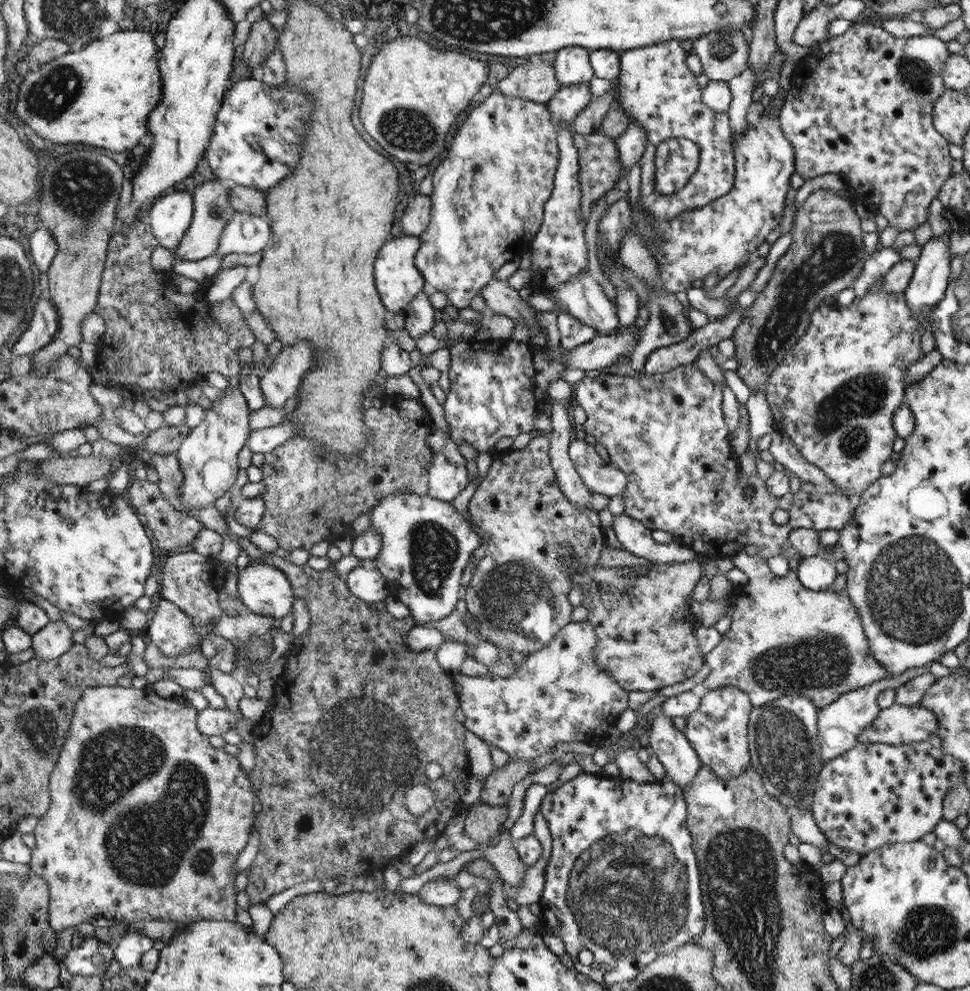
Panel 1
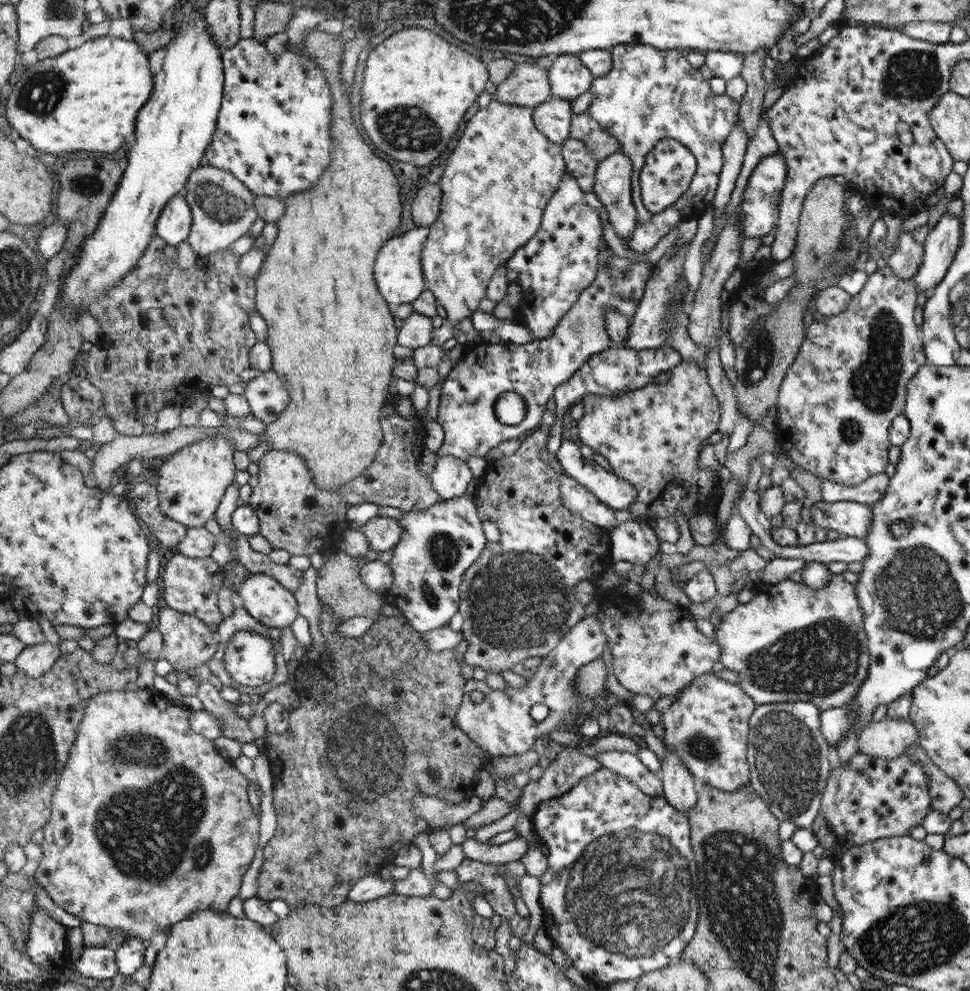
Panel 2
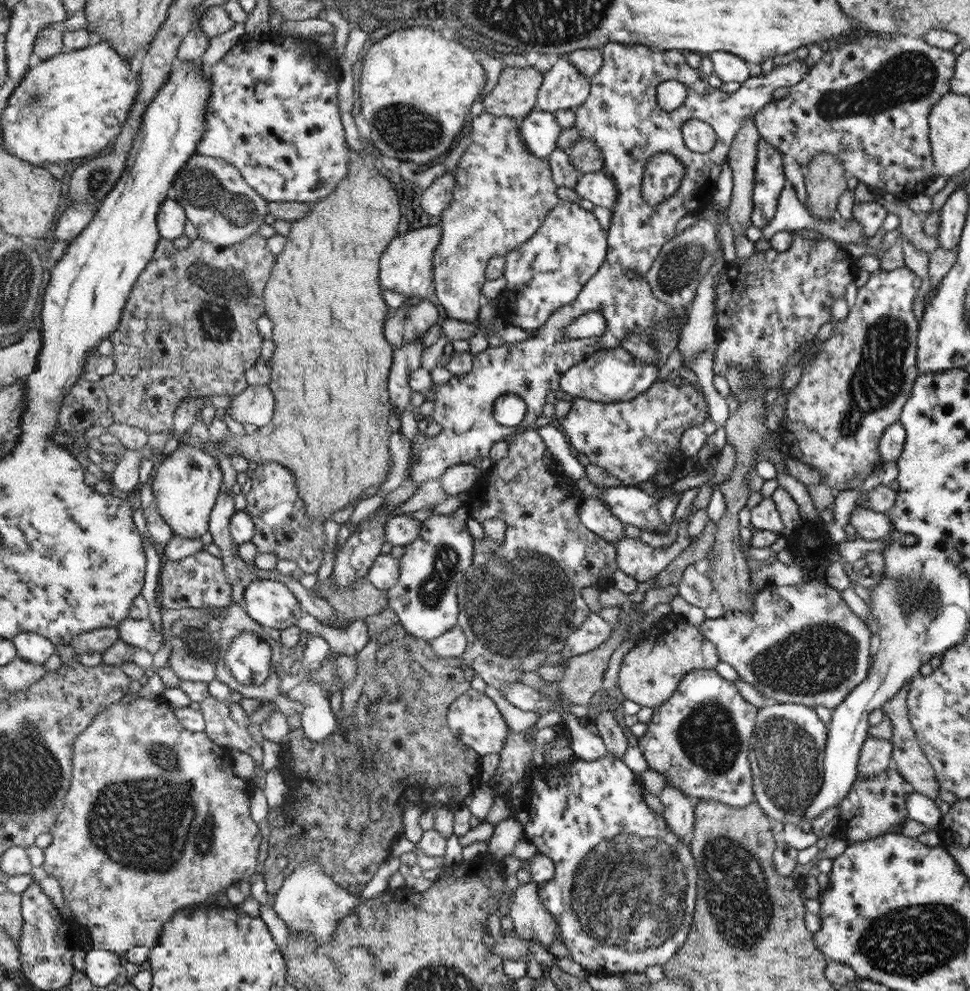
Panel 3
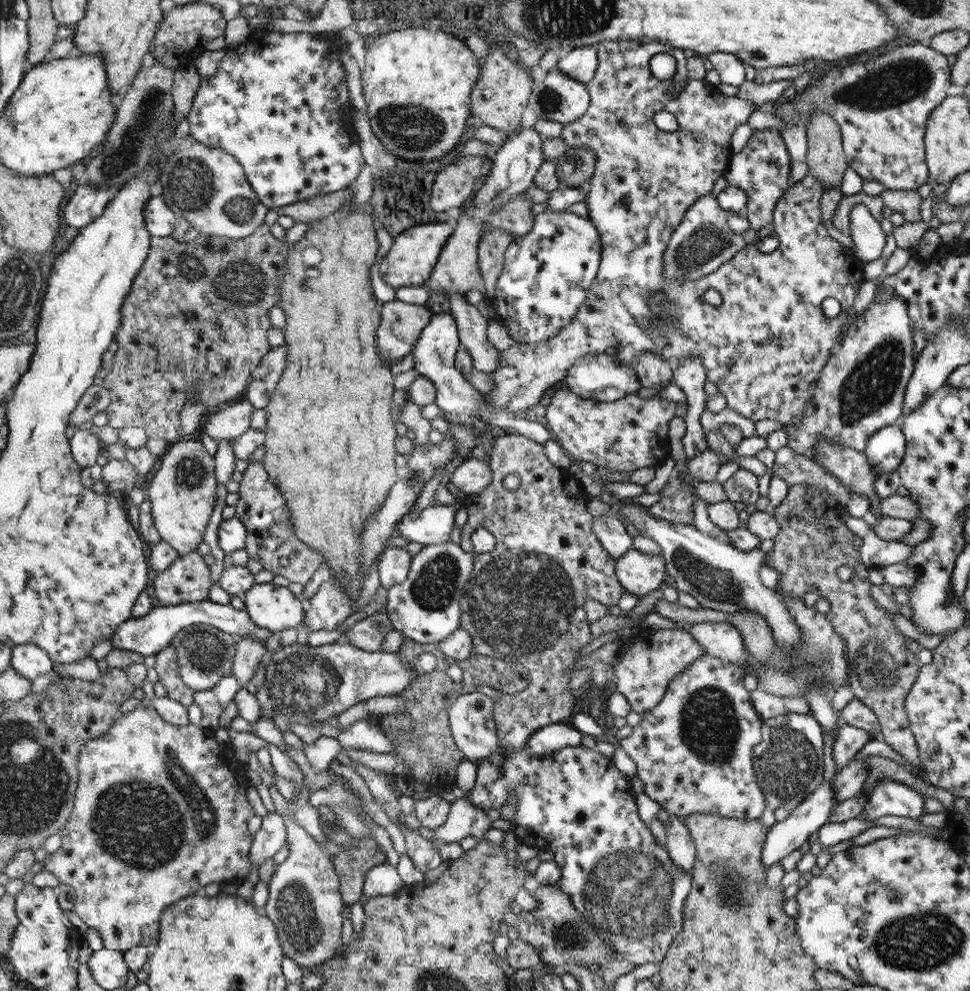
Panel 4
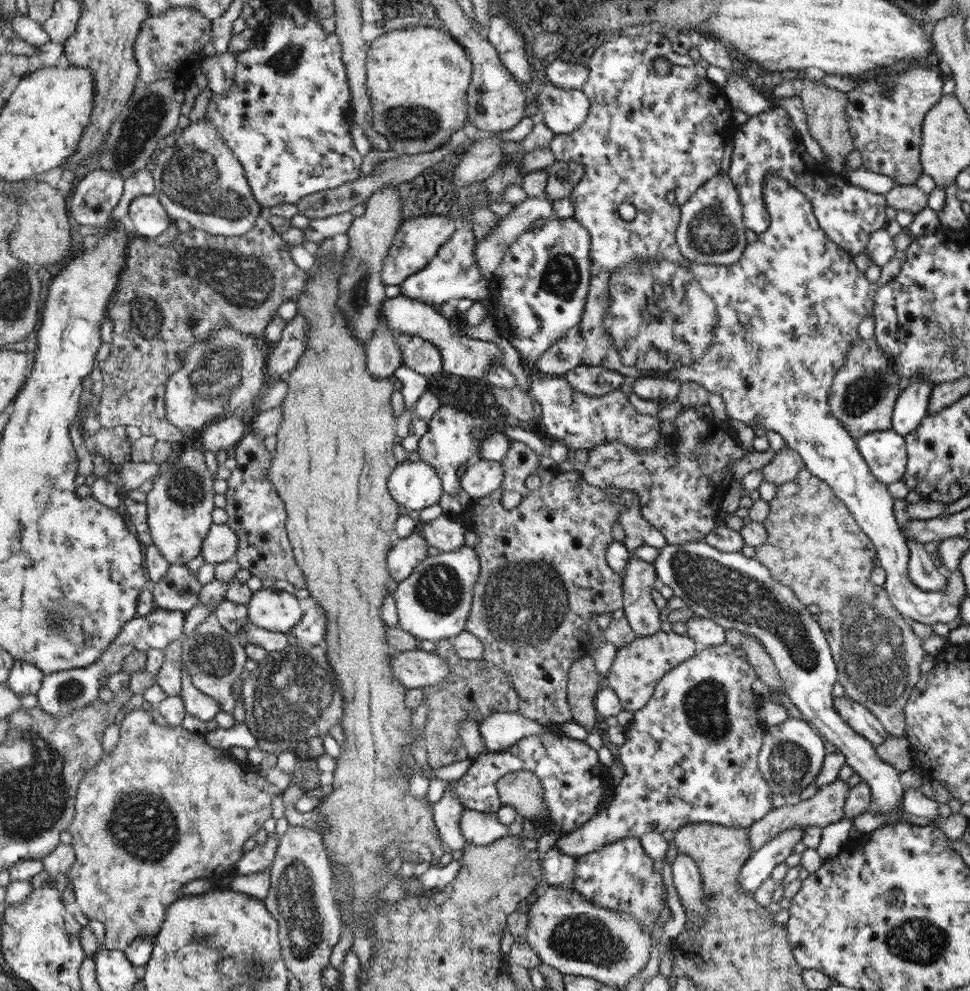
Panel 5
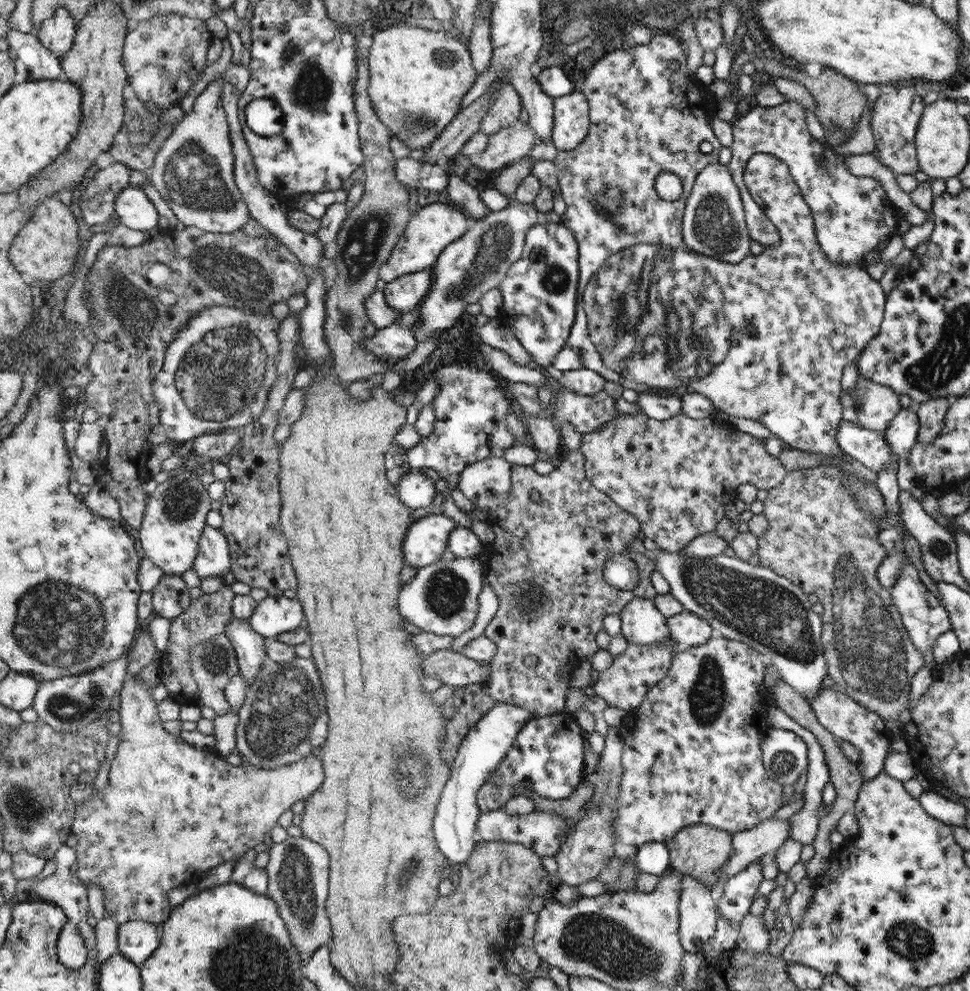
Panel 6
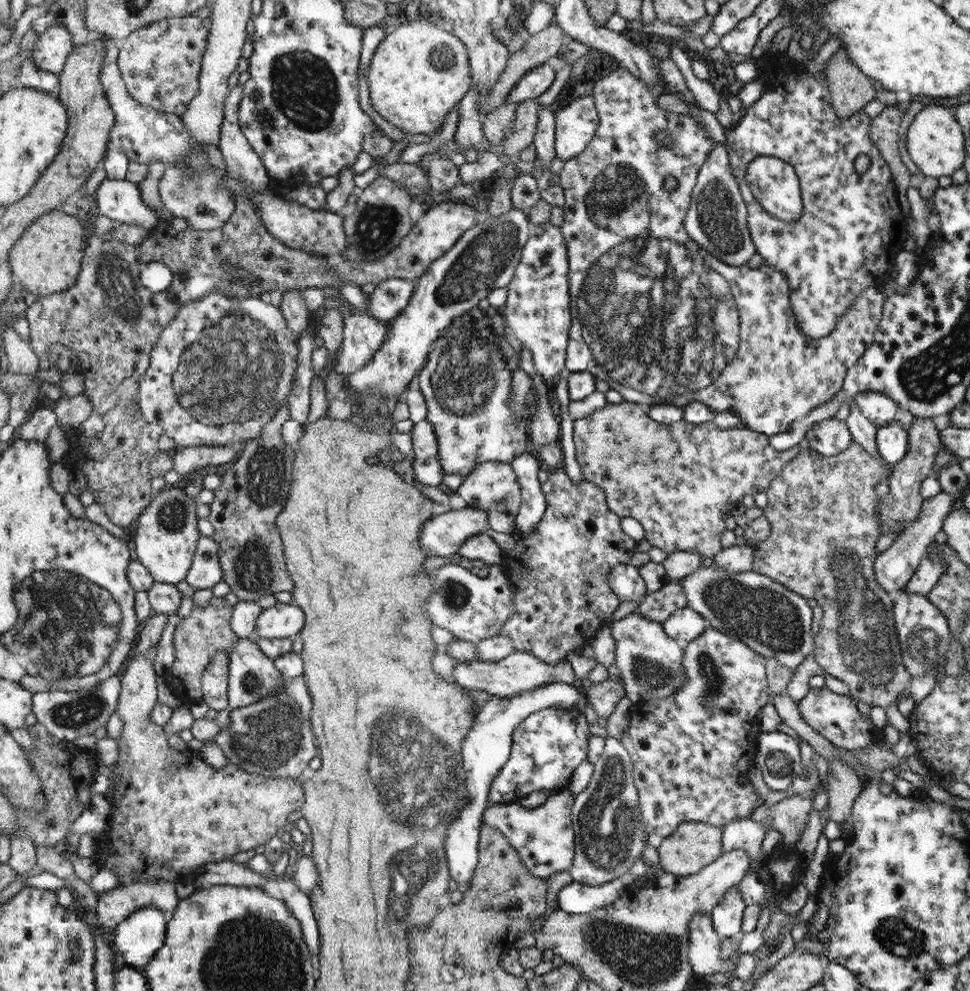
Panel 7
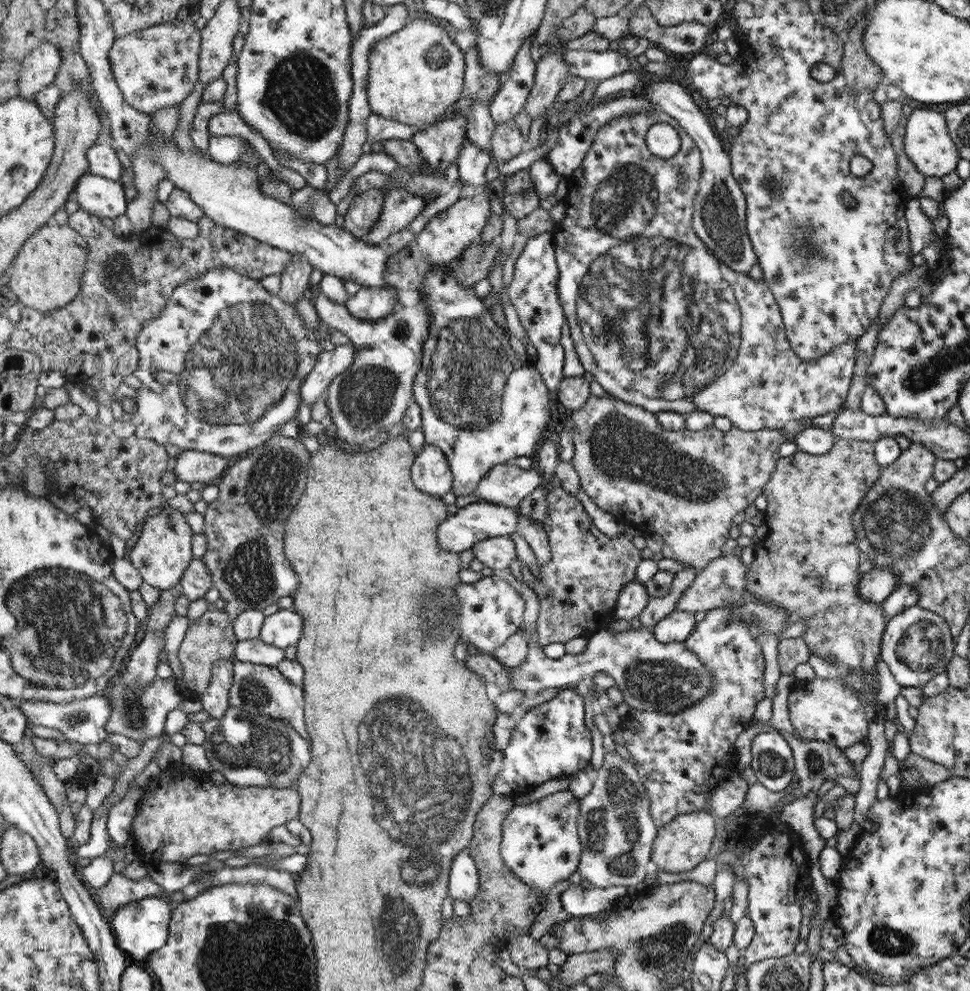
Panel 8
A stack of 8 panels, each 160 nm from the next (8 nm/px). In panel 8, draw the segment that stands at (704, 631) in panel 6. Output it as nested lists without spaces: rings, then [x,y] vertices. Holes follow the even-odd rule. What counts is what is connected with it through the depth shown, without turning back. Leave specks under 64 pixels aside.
[[[674,610],[666,618],[659,620],[651,629],[660,642],[681,642],[687,640],[695,630],[699,615],[686,610]]]

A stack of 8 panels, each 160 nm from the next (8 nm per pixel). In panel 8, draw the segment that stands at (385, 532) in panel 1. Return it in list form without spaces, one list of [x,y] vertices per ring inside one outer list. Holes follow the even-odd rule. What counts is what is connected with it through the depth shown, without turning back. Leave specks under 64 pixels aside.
[[[491,574],[488,577],[482,577],[474,584],[464,584],[462,582],[456,585],[456,592],[460,599],[459,618],[456,620],[456,627],[460,630],[455,631],[457,637],[461,640],[469,640],[472,648],[481,652],[491,654],[499,646],[502,646],[508,638],[522,628],[522,616],[524,616],[524,598],[506,582],[502,580],[500,574]]]

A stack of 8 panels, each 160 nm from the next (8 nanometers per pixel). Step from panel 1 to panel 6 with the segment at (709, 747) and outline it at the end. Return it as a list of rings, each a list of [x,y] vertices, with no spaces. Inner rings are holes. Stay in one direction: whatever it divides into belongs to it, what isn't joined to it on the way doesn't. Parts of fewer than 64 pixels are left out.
[[[724,637],[713,638],[703,645],[690,647],[682,653],[676,654],[671,662],[671,668],[667,676],[654,685],[643,704],[634,709],[636,724],[634,729],[623,742],[622,766],[623,773],[617,798],[617,810],[615,810],[615,843],[624,844],[629,849],[639,847],[648,842],[665,842],[675,836],[679,830],[690,825],[708,825],[729,833],[744,832],[759,825],[759,822],[771,818],[782,808],[782,788],[775,780],[767,775],[763,762],[763,749],[760,744],[760,734],[764,728],[770,728],[766,724],[766,696],[768,692],[762,690],[764,680],[764,662],[762,653],[754,650],[747,643],[733,641]]]

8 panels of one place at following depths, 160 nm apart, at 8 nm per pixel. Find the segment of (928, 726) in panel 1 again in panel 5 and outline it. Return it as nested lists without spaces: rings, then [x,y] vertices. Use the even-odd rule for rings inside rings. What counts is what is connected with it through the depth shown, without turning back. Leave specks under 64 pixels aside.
[[[836,780],[823,786],[819,791],[811,798],[804,799],[794,805],[784,805],[777,809],[772,809],[760,821],[756,821],[754,825],[748,828],[748,842],[751,849],[756,851],[762,848],[765,844],[768,844],[773,838],[776,838],[781,832],[793,828],[793,826],[808,826],[808,827],[825,827],[832,822],[838,822],[844,817],[844,805],[846,802],[846,796],[853,793],[847,786],[847,782]]]

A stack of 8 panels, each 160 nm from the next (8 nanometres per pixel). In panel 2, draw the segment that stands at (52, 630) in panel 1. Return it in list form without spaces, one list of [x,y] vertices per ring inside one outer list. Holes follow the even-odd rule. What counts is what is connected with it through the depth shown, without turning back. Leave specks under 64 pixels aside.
[[[49,641],[36,646],[27,646],[13,668],[23,670],[28,676],[40,678],[55,668],[62,655],[60,644],[52,644]]]

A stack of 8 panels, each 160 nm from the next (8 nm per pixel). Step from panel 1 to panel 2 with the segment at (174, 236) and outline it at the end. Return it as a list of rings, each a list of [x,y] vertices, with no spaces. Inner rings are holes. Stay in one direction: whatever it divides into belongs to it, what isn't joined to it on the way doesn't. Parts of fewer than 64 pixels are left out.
[[[177,195],[164,206],[155,232],[166,245],[176,247],[190,236],[192,221],[191,205],[186,198]]]

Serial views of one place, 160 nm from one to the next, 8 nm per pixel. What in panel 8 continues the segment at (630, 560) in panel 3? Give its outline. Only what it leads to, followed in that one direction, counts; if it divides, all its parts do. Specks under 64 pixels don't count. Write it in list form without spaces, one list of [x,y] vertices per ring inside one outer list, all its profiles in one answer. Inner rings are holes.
[[[511,572],[507,578],[512,586],[516,586],[516,590],[520,590],[520,594],[524,594],[524,598],[528,598],[528,618],[524,618],[527,656],[520,666],[506,667],[507,675],[511,676],[511,690],[534,694],[548,688],[566,689],[580,682],[580,679],[588,682],[596,672],[606,672],[614,678],[623,701],[633,709],[642,712],[658,710],[666,714],[680,713],[711,693],[715,679],[699,655],[688,650],[684,643],[660,642],[651,628],[631,628],[630,631],[614,634],[600,630],[586,638],[587,647],[582,654],[566,653],[558,659],[549,658],[542,652],[536,628],[540,598]]]

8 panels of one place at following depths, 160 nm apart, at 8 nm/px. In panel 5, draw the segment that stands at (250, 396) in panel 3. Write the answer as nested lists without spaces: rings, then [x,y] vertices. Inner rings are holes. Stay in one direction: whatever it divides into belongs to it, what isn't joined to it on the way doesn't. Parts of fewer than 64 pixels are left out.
[[[231,416],[209,424],[202,430],[202,449],[212,453],[227,452],[241,442],[244,434],[242,417]]]

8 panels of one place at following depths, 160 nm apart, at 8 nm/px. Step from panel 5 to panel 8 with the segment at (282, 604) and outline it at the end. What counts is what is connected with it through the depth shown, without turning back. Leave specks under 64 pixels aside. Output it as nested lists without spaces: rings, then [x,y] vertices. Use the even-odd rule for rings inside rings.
[[[292,608],[280,609],[266,617],[259,639],[278,648],[294,646],[300,640],[300,636],[303,636],[302,617],[303,615]]]

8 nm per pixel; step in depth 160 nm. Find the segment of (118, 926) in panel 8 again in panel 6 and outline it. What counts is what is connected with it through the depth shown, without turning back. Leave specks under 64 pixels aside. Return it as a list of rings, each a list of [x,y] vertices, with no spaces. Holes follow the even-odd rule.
[[[132,920],[121,926],[119,934],[120,953],[141,965],[159,946],[160,926]]]

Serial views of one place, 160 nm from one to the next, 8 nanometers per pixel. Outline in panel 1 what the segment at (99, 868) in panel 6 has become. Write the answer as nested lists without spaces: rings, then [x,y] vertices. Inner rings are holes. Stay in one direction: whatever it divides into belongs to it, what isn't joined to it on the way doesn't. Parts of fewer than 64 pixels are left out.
[[[119,685],[92,687],[81,697],[77,704],[72,731],[60,755],[60,762],[53,772],[52,806],[47,816],[39,820],[34,831],[38,844],[33,848],[33,861],[30,864],[36,874],[43,875],[51,883],[51,924],[56,931],[61,932],[82,923],[92,923],[99,918],[127,924],[148,920],[172,920],[176,923],[236,920],[236,910],[230,908],[232,904],[236,904],[234,880],[237,874],[234,874],[234,864],[248,842],[250,828],[253,828],[254,794],[250,792],[249,776],[240,770],[238,757],[234,758],[224,748],[210,746],[209,736],[199,730],[198,716],[199,711],[185,699],[165,699],[148,687],[143,689]]]

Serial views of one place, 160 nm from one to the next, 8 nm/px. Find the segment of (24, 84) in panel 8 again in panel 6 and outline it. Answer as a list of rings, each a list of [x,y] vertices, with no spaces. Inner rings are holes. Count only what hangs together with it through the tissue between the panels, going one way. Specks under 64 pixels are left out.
[[[61,6],[54,18],[46,20],[38,32],[40,41],[58,56],[66,56],[76,45],[79,22],[68,8]]]

